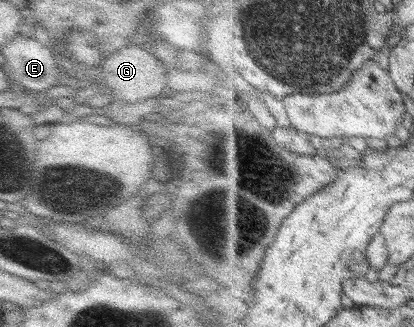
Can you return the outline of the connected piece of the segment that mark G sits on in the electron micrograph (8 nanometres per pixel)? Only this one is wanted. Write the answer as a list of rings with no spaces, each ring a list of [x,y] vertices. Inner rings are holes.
[[[129,45],[129,47],[123,47],[112,53],[103,60],[102,70],[105,74],[107,89],[113,91],[119,99],[125,99],[129,103],[137,103],[137,101],[143,101],[149,97],[157,98],[168,85],[169,69],[165,67],[165,63],[159,61],[155,53],[151,53],[139,45]]]

